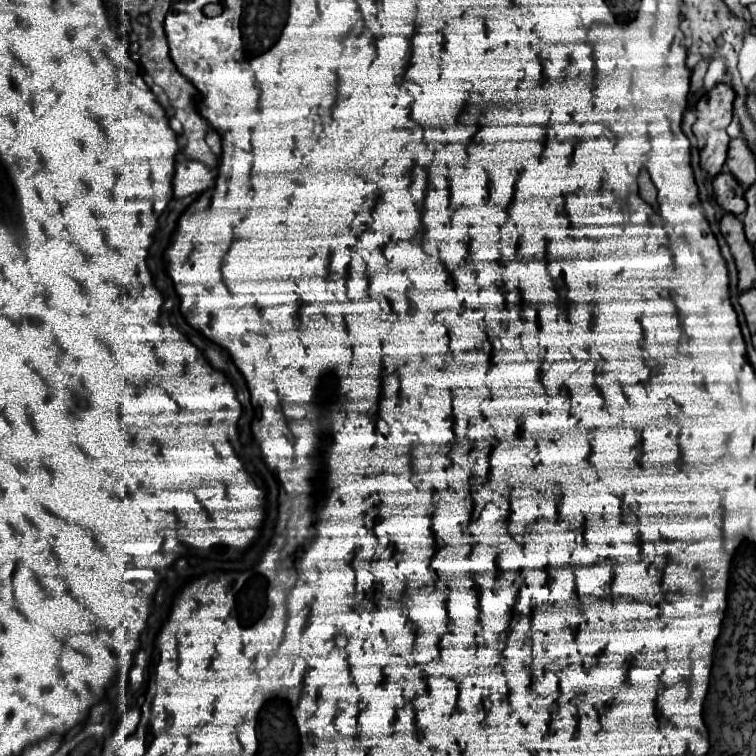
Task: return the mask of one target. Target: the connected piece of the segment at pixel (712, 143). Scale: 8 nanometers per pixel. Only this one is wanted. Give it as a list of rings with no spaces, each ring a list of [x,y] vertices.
[[[718,84],[708,94],[704,94],[704,98],[700,98],[700,102],[696,104],[698,120],[694,124],[694,136],[698,138],[702,170],[710,178],[718,176],[724,168],[724,160],[726,160],[726,152],[728,152],[728,144],[730,144],[726,128],[732,122],[732,102],[734,102],[734,90],[728,84]]]

